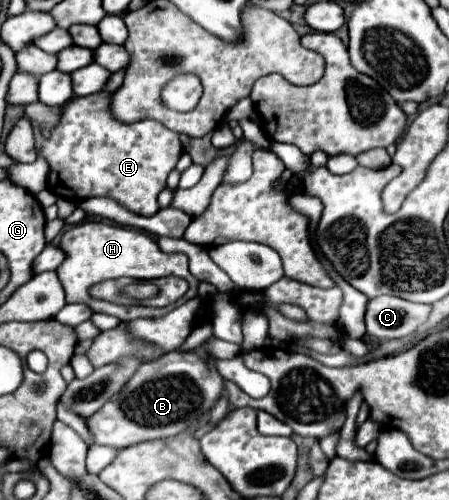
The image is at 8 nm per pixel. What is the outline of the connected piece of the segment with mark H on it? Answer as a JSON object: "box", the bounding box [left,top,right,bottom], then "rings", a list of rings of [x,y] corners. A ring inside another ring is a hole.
{"box":[58,220,198,322],"rings":[[[87,220],[82,224],[72,226],[68,232],[64,232],[62,250],[66,250],[66,262],[58,266],[58,278],[64,286],[66,292],[66,302],[82,302],[90,306],[94,312],[102,314],[112,314],[120,318],[122,322],[130,322],[136,318],[150,318],[152,308],[144,306],[122,306],[122,304],[112,304],[106,300],[96,300],[90,296],[90,286],[96,284],[98,280],[108,280],[108,278],[118,278],[118,276],[132,276],[132,278],[160,278],[160,276],[180,276],[188,280],[190,288],[184,294],[178,304],[188,302],[198,296],[198,280],[190,274],[188,270],[188,256],[182,252],[164,252],[158,242],[149,233],[133,227],[121,226],[119,224],[104,224],[104,221]]]}

